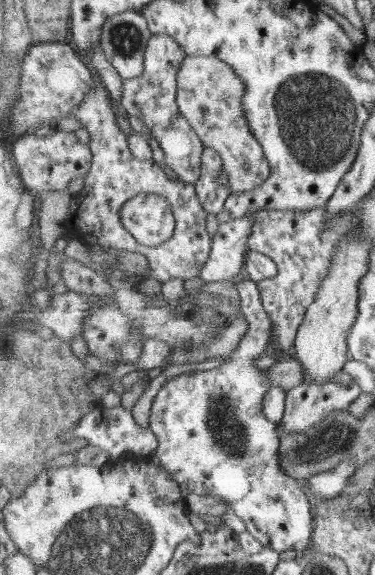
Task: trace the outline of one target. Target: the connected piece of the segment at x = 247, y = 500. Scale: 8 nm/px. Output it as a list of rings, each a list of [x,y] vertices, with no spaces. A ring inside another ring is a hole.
[[[246,278],[237,286],[237,290],[241,297],[240,308],[249,321],[245,339],[229,354],[230,358],[225,364],[209,371],[176,375],[159,389],[149,417],[149,428],[159,440],[159,447],[153,455],[182,487],[194,494],[211,494],[232,506],[233,512],[244,522],[246,530],[264,546],[281,554],[286,550],[306,553],[313,540],[312,504],[300,488],[300,482],[298,484],[299,477],[290,475],[281,465],[278,424],[270,422],[262,408],[266,393],[272,386],[266,370],[258,368],[256,360],[269,352],[273,322],[262,306],[258,283]]]

